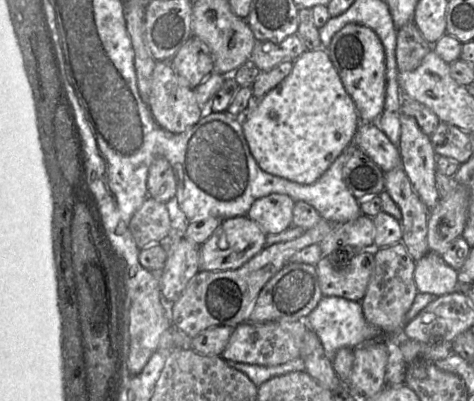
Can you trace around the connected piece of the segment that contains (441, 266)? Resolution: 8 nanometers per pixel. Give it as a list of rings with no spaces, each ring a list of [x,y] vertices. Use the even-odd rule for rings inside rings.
[[[429,252],[415,262],[414,281],[418,292],[439,297],[458,289],[458,271],[449,266],[441,255]]]

